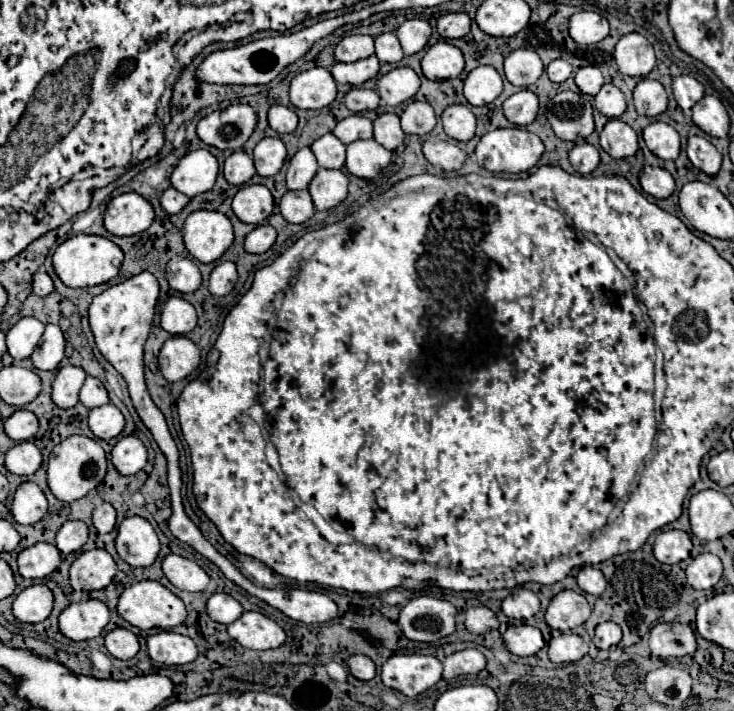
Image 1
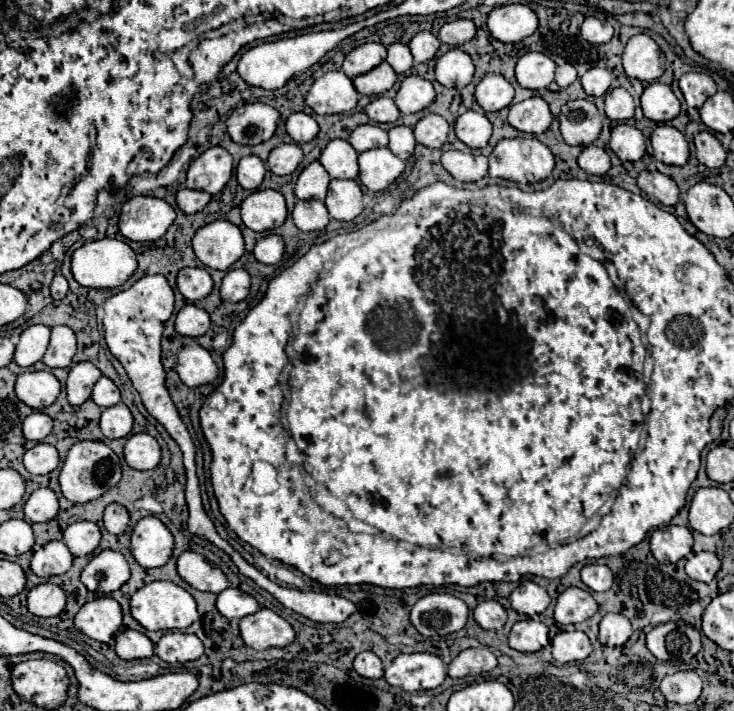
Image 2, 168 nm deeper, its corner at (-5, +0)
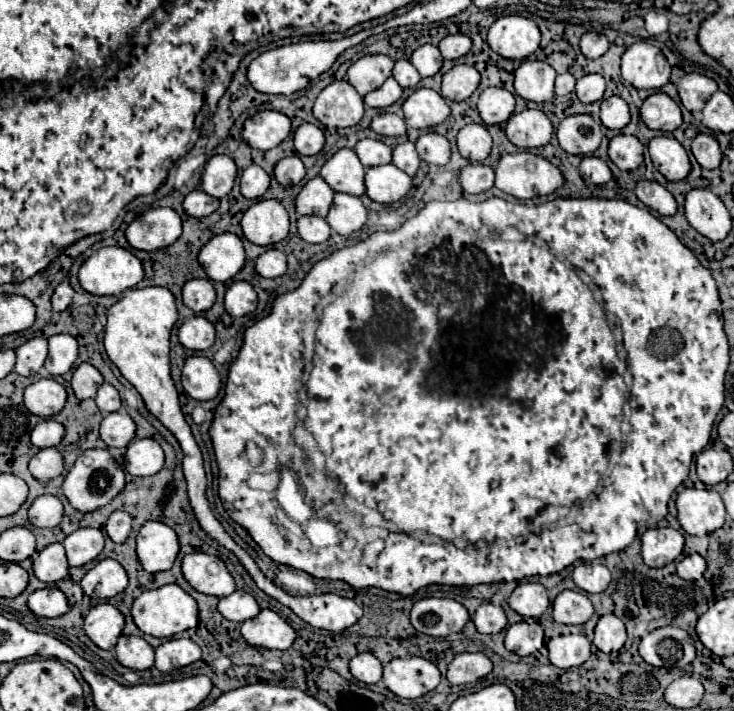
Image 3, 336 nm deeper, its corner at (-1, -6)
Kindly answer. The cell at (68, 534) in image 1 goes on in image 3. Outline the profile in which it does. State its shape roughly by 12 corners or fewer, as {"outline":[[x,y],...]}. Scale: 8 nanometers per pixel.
{"outline":[[80,528],[64,540],[70,566],[84,566],[102,552],[104,534]]}

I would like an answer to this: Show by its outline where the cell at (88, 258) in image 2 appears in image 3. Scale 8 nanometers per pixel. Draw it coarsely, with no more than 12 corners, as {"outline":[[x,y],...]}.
{"outline":[[118,246],[80,268],[82,288],[118,296],[144,278],[142,262]]}

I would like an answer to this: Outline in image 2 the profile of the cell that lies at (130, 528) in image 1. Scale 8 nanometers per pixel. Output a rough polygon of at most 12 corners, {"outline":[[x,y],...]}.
{"outline":[[154,516],[142,518],[130,552],[144,568],[164,566],[174,538]]}

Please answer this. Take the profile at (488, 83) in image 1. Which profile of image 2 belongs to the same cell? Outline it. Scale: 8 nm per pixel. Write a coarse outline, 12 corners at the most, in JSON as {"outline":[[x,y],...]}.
{"outline":[[484,74],[474,96],[486,112],[510,106],[514,86],[502,74]]}

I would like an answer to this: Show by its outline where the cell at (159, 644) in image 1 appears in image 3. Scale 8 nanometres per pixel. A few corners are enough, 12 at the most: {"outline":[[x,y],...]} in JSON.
{"outline":[[190,638],[156,648],[156,668],[170,672],[196,662],[200,646]]}

